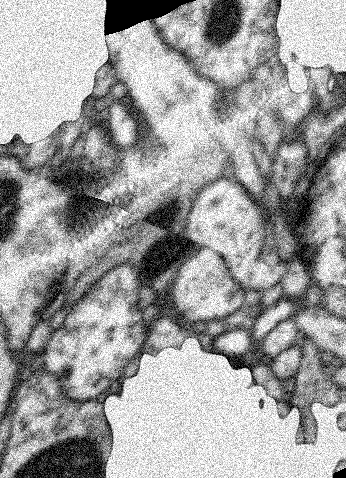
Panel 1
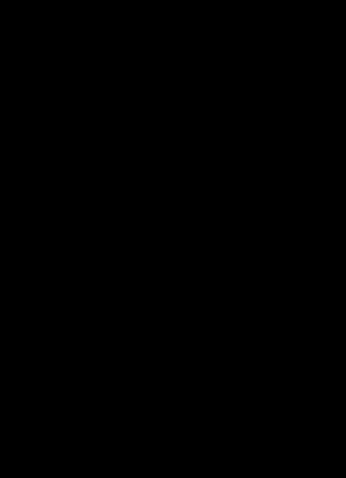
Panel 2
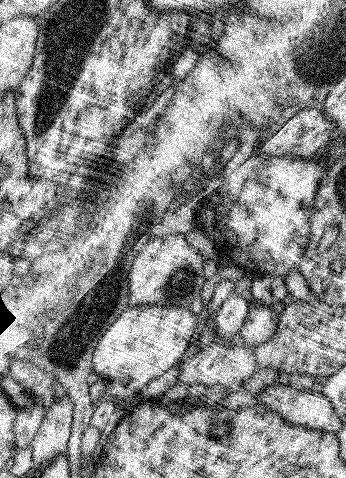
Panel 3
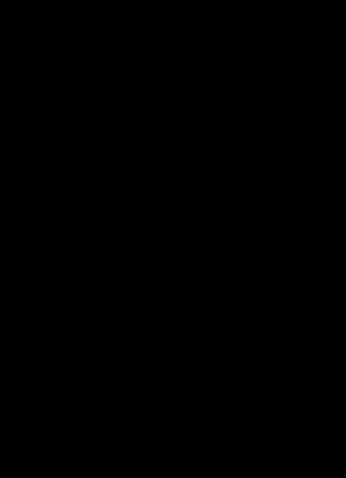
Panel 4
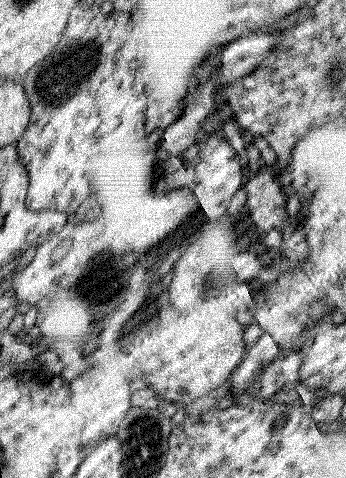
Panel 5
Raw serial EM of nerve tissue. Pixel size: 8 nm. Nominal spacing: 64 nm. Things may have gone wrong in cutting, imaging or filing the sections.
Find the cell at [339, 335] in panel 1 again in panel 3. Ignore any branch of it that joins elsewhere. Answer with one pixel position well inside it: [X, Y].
[305, 410]

